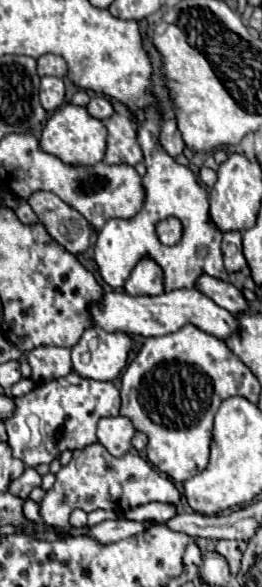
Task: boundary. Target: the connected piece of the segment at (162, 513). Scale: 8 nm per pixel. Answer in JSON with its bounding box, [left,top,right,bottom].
[123,502,177,522]

